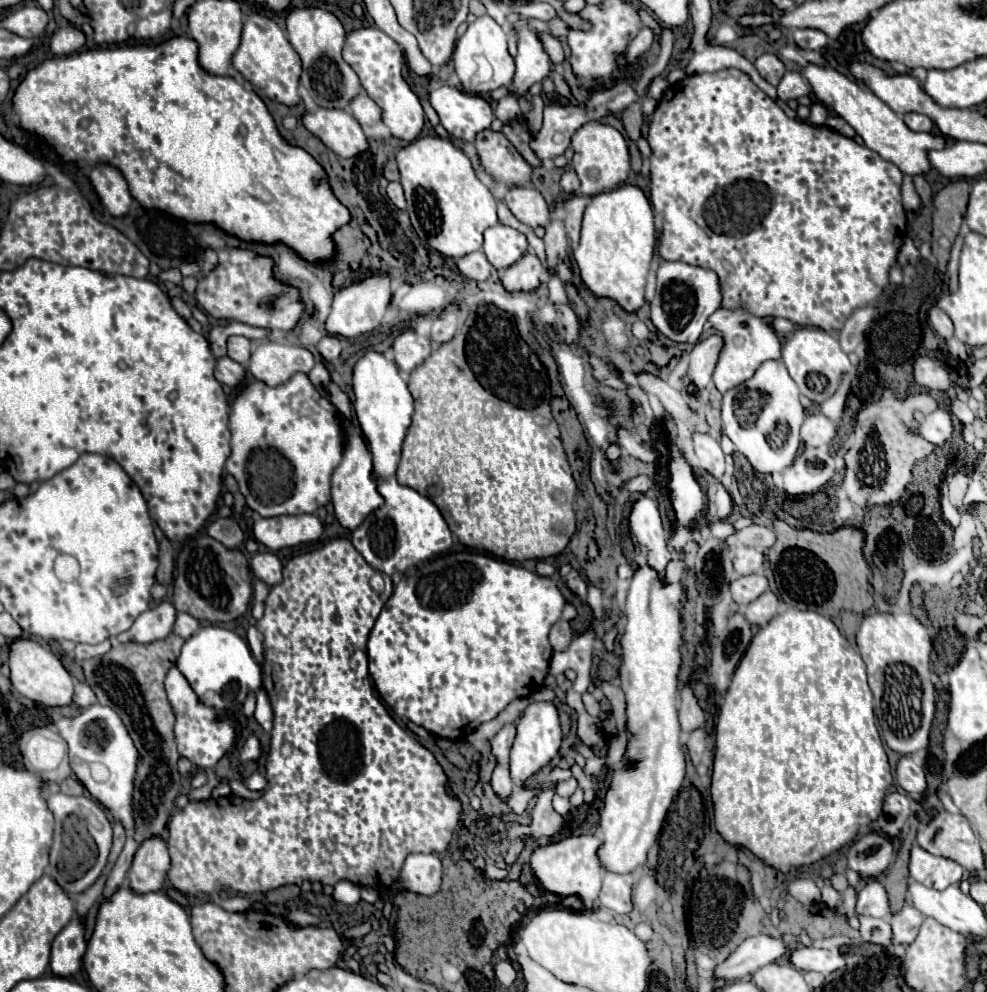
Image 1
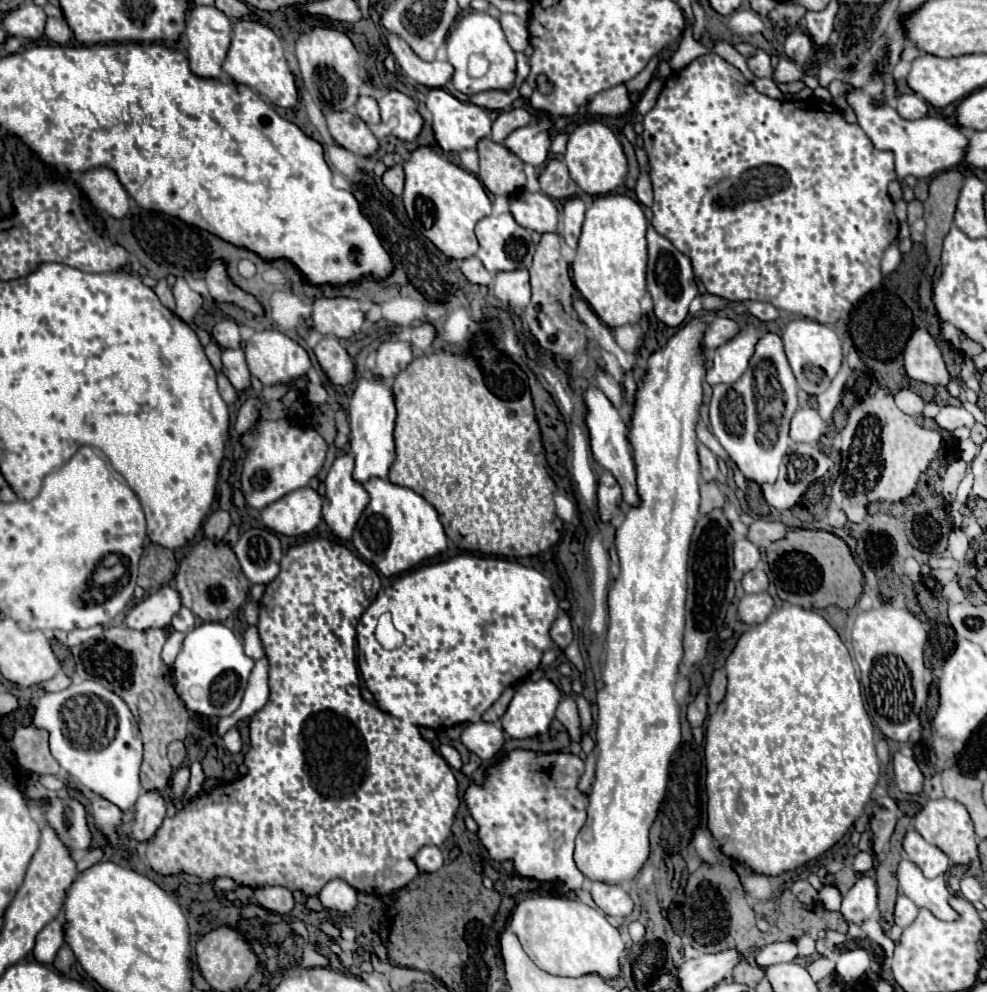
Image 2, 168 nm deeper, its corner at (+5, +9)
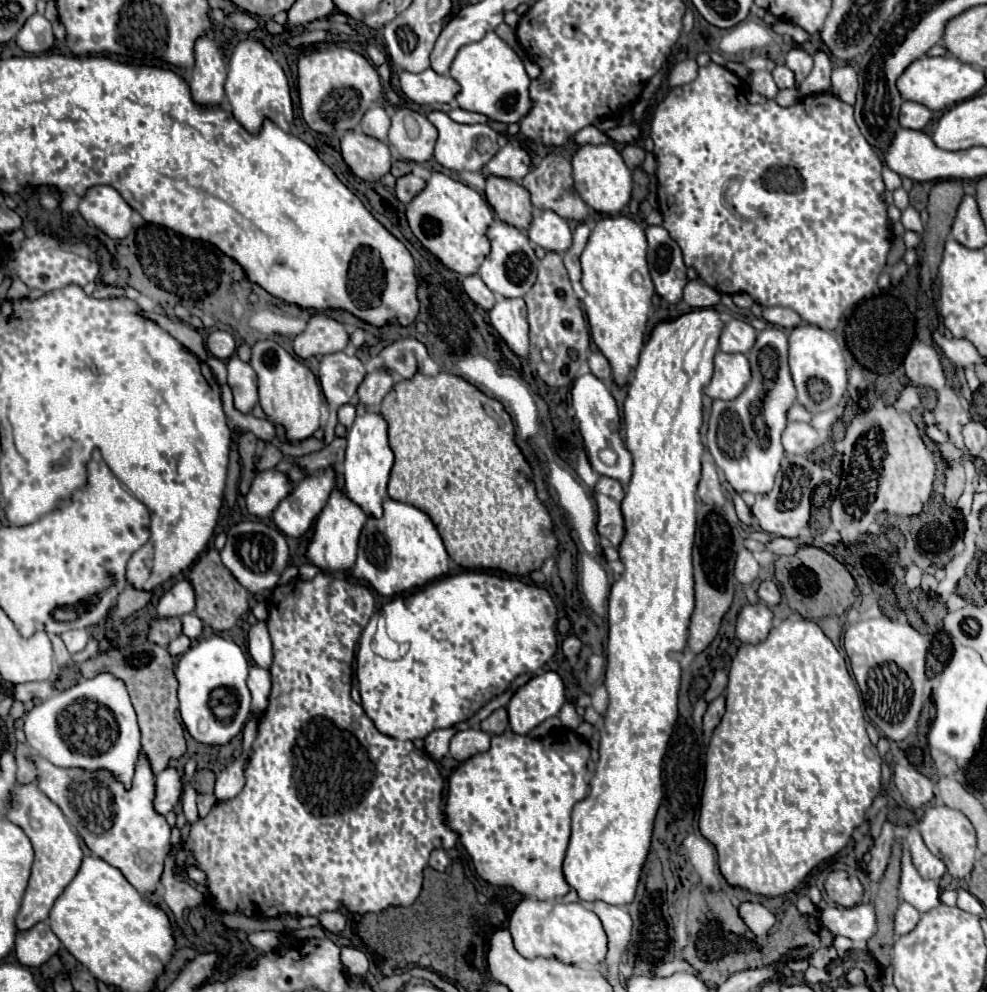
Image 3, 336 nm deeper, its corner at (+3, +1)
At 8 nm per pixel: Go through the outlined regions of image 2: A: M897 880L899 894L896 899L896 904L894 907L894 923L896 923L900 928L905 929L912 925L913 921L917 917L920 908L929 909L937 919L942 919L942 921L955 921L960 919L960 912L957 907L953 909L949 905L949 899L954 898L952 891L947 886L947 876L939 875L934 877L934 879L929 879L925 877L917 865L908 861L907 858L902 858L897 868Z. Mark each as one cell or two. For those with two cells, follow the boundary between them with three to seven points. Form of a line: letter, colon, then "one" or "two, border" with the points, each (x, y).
A: two, border (899, 893), (901, 892), (908, 896), (920, 907)

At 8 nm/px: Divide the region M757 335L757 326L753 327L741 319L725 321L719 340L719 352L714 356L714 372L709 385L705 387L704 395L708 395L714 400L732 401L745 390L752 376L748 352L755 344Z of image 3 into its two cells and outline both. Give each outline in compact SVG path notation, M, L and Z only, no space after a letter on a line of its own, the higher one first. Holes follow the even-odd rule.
M741 319L725 321L721 332L718 350L730 354L748 354L755 344L758 327L753 327Z
M719 351L714 356L714 372L704 395L714 400L732 401L745 390L751 376L748 354Z

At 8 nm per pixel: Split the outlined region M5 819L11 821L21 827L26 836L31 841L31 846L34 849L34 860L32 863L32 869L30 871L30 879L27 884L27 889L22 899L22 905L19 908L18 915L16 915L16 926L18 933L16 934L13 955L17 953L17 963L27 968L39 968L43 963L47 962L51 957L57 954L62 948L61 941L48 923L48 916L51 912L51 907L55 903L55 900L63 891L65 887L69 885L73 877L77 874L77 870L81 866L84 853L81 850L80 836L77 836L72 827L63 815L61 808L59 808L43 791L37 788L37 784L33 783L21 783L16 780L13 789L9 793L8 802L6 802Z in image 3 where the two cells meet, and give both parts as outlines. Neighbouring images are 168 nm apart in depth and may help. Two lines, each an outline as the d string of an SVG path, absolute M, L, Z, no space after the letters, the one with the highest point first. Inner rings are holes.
M16 780L13 789L9 793L8 802L6 802L5 819L11 821L21 827L26 836L31 841L31 846L34 849L34 860L32 863L32 869L30 871L30 879L27 884L27 889L22 899L22 905L19 908L18 915L16 915L16 926L18 930L30 929L35 923L39 921L48 920L51 907L55 903L55 900L63 891L65 887L69 885L73 877L77 874L77 870L81 866L84 853L81 850L80 836L77 836L72 827L63 815L61 808L59 808L43 791L37 788L37 784L33 783L21 783Z
M48 920L39 921L30 929L18 930L13 955L17 963L27 968L39 968L62 948L61 941L49 926Z

